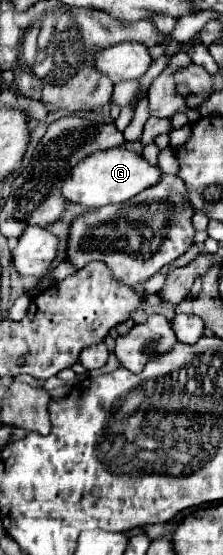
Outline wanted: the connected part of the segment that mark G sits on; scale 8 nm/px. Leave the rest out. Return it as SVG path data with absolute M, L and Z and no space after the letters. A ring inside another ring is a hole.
M117 147L117 149L93 153L85 161L77 163L77 167L73 167L69 171L69 175L65 177L63 187L61 187L61 195L71 203L79 203L87 209L97 209L103 205L129 201L131 197L135 197L143 189L155 185L159 181L159 177L161 177L159 167L149 165L139 153Z

